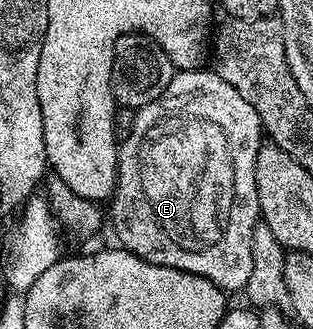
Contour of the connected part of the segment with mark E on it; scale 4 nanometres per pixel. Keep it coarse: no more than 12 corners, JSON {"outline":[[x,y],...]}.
{"outline":[[206,68],[135,114],[118,244],[246,290],[255,108]]}

